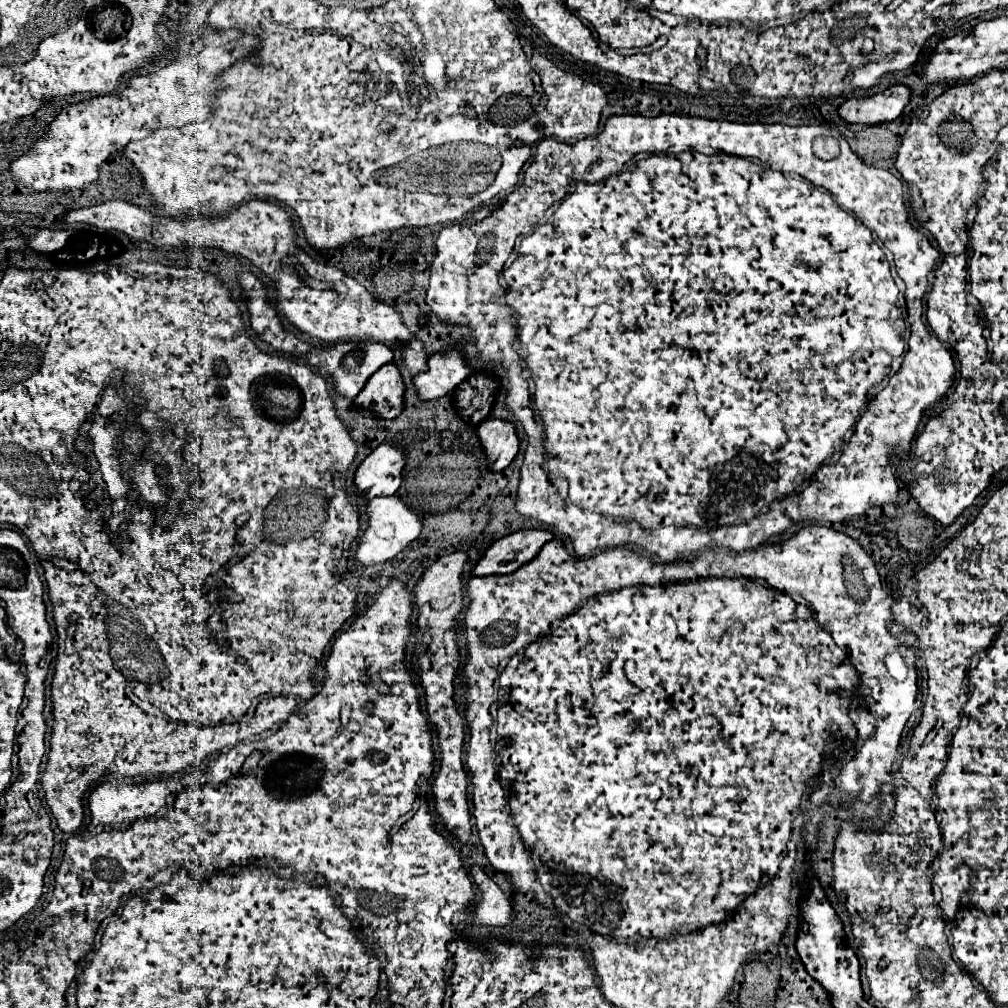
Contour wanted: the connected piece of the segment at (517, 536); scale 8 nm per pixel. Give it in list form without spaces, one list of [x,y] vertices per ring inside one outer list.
[[[520,529],[512,535],[498,539],[486,555],[476,563],[474,575],[504,575],[520,569],[532,561],[544,543],[554,539],[554,533],[548,529]]]

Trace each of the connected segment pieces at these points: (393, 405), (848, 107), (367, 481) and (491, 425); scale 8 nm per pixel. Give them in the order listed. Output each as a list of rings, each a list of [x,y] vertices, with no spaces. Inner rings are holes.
[[[388,363],[368,379],[368,383],[364,385],[364,391],[360,391],[360,395],[356,397],[356,405],[372,413],[380,413],[380,417],[384,419],[396,419],[404,409],[404,391],[406,389],[404,389],[404,381],[398,367],[394,363]]]
[[[892,85],[878,95],[844,101],[838,109],[838,115],[848,123],[876,125],[898,119],[908,101],[910,101],[910,89],[906,85]]]
[[[394,443],[378,445],[358,467],[356,487],[366,499],[394,495],[402,483],[402,471],[406,465],[404,449]]]
[[[490,417],[482,421],[478,427],[478,437],[486,451],[488,465],[494,471],[506,469],[518,453],[520,437],[516,433],[516,427],[504,419]]]

